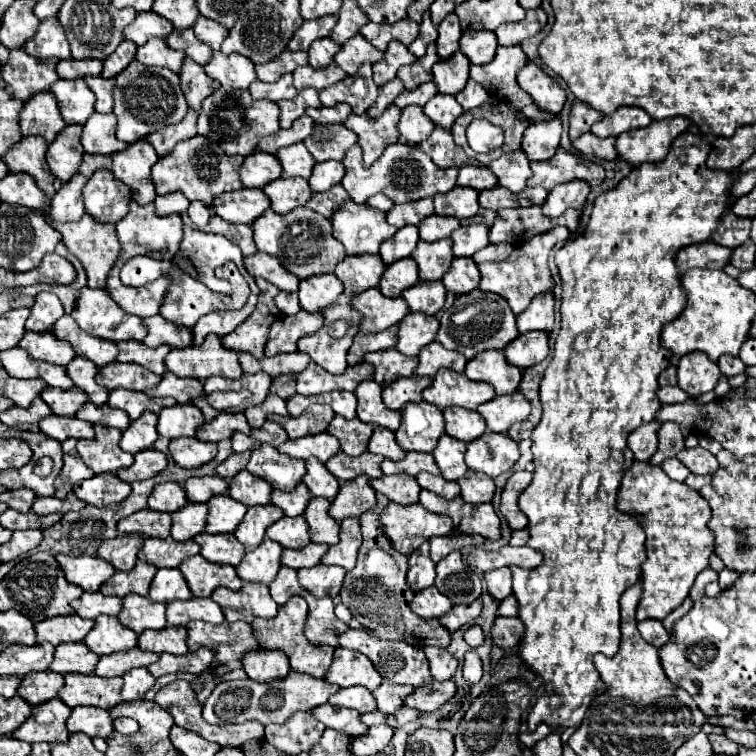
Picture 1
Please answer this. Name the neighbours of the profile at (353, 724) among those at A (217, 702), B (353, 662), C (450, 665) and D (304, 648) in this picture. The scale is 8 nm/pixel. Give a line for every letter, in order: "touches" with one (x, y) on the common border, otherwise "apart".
A: touches (319, 705)
B: apart
C: apart
D: apart

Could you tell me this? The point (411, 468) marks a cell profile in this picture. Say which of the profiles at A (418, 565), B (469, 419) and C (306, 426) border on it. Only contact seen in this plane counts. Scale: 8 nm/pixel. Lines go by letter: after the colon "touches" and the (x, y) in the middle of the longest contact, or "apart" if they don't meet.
A: apart
B: apart
C: apart

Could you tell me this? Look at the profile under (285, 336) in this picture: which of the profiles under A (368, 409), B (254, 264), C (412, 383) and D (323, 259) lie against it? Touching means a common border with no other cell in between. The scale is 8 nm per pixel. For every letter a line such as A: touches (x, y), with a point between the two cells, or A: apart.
A: apart
B: apart
C: apart
D: apart

